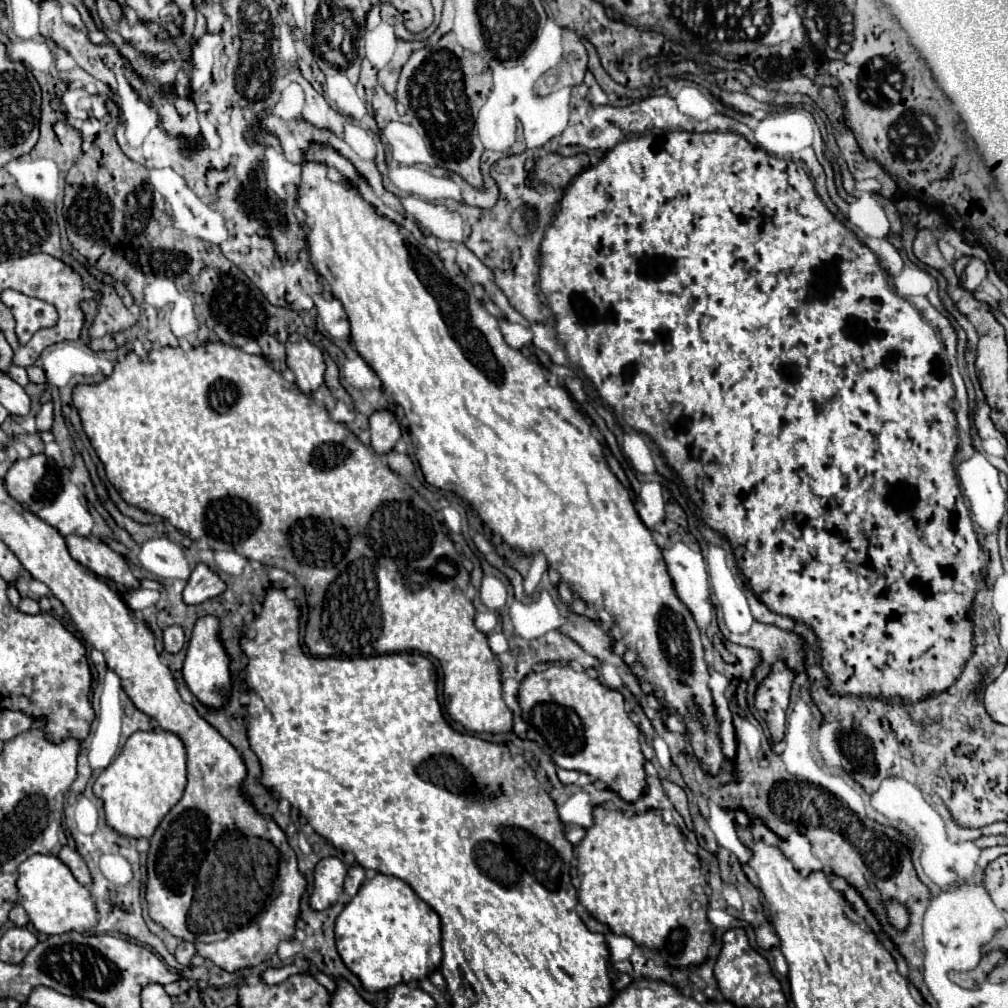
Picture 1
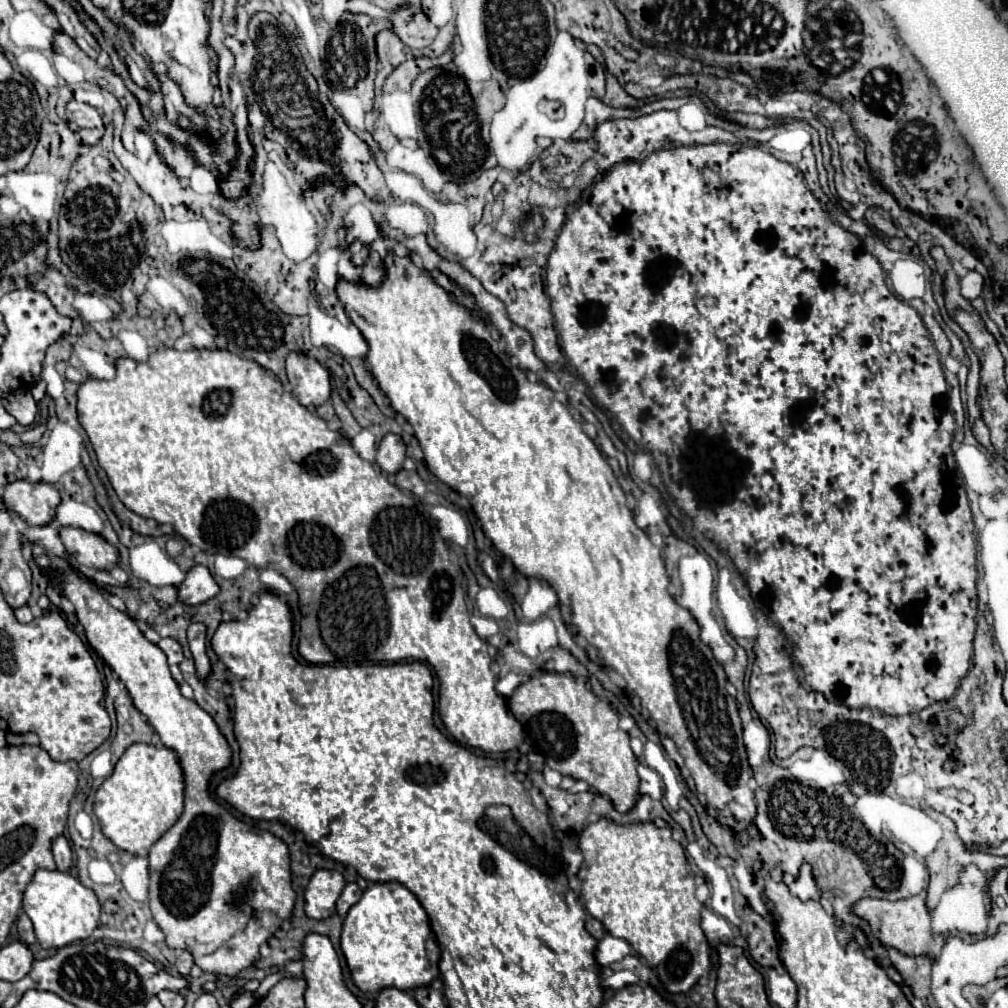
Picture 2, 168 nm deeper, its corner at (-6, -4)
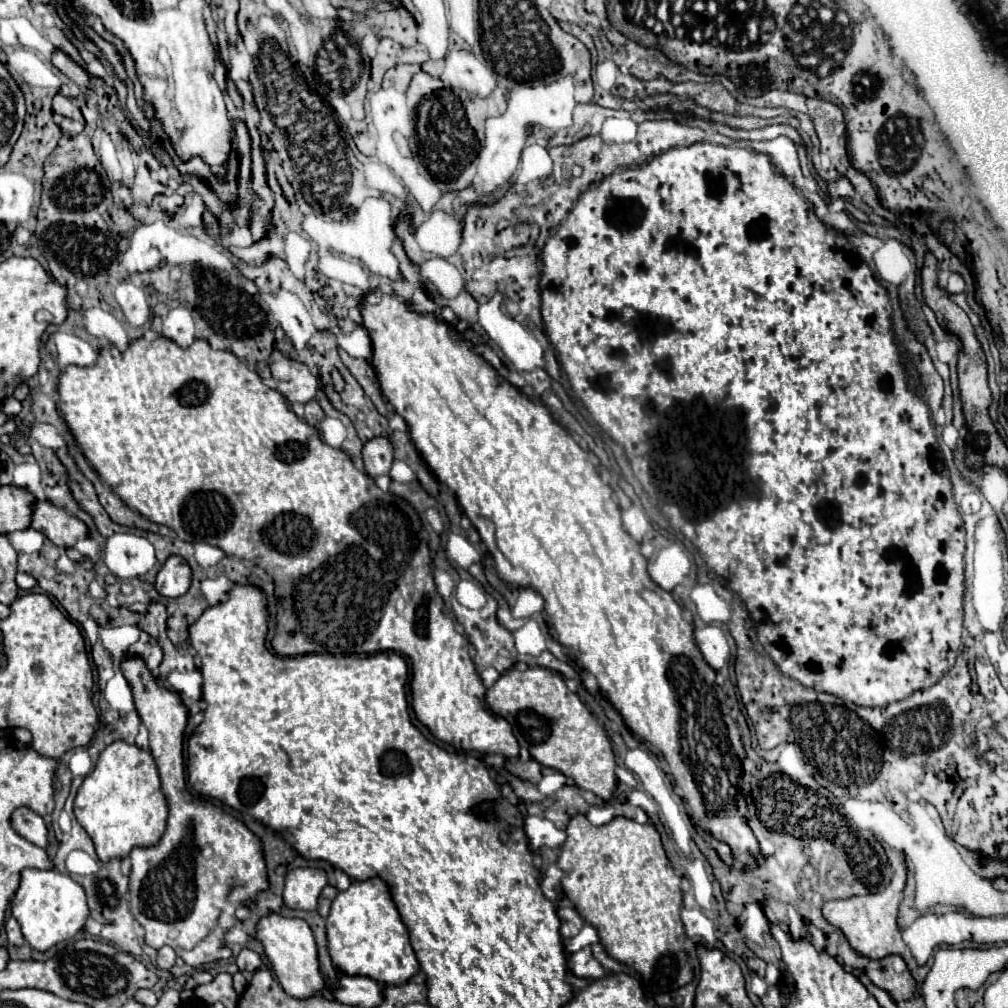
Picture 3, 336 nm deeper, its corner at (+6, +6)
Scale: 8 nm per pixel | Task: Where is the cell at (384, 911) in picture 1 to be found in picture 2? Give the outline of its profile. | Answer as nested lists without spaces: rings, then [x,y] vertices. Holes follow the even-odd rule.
[[[376,882],[364,890],[362,898],[344,918],[340,947],[354,984],[362,992],[384,988],[414,990],[428,986],[440,976],[440,946],[432,932],[432,922],[416,896],[400,882]]]

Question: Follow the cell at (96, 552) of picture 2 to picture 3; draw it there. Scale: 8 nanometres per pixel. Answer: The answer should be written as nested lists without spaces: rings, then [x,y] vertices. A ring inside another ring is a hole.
[[[36,500],[32,504],[32,524],[34,530],[42,532],[58,548],[70,548],[76,540],[88,536],[88,528],[82,520],[70,516],[64,508],[52,502]]]

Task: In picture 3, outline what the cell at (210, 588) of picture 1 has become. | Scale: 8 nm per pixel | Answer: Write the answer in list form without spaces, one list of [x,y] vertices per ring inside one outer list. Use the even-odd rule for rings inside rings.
[[[170,556],[158,570],[154,588],[166,598],[178,598],[186,594],[186,590],[190,588],[190,580],[192,572],[186,560],[180,556]]]

